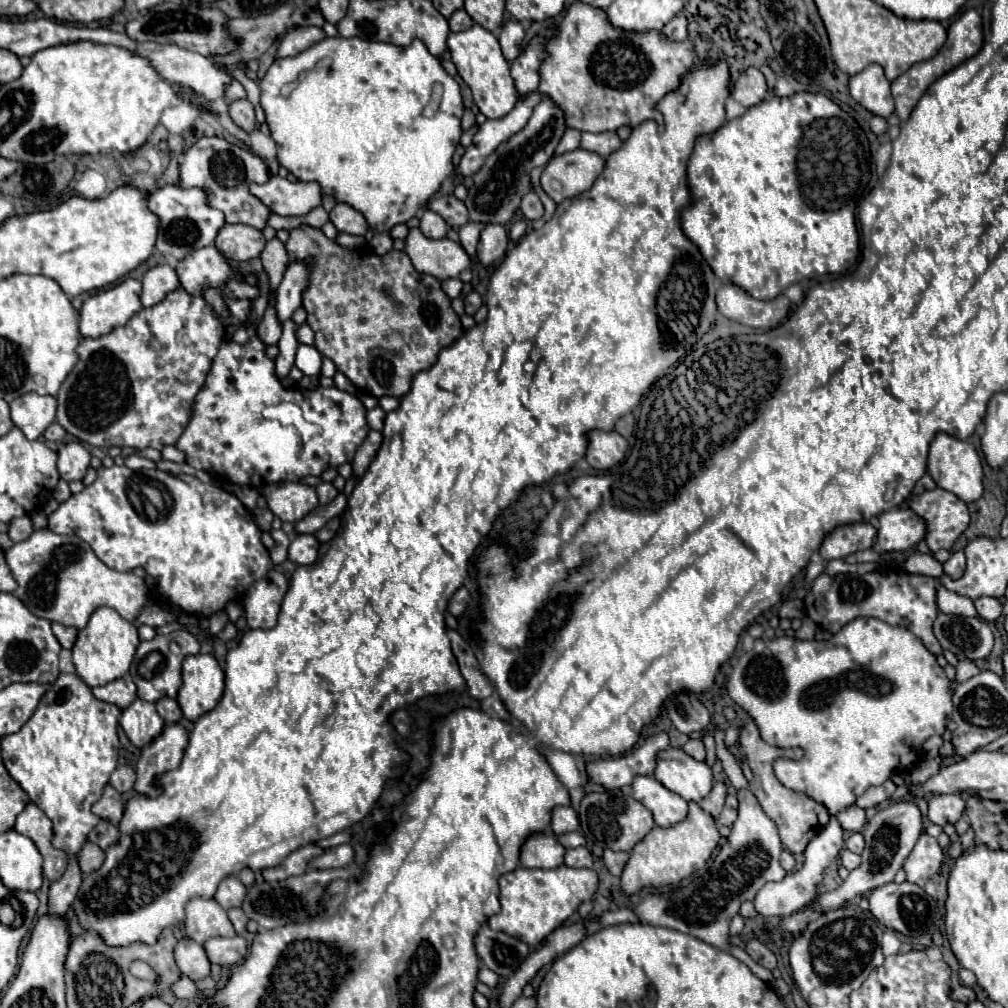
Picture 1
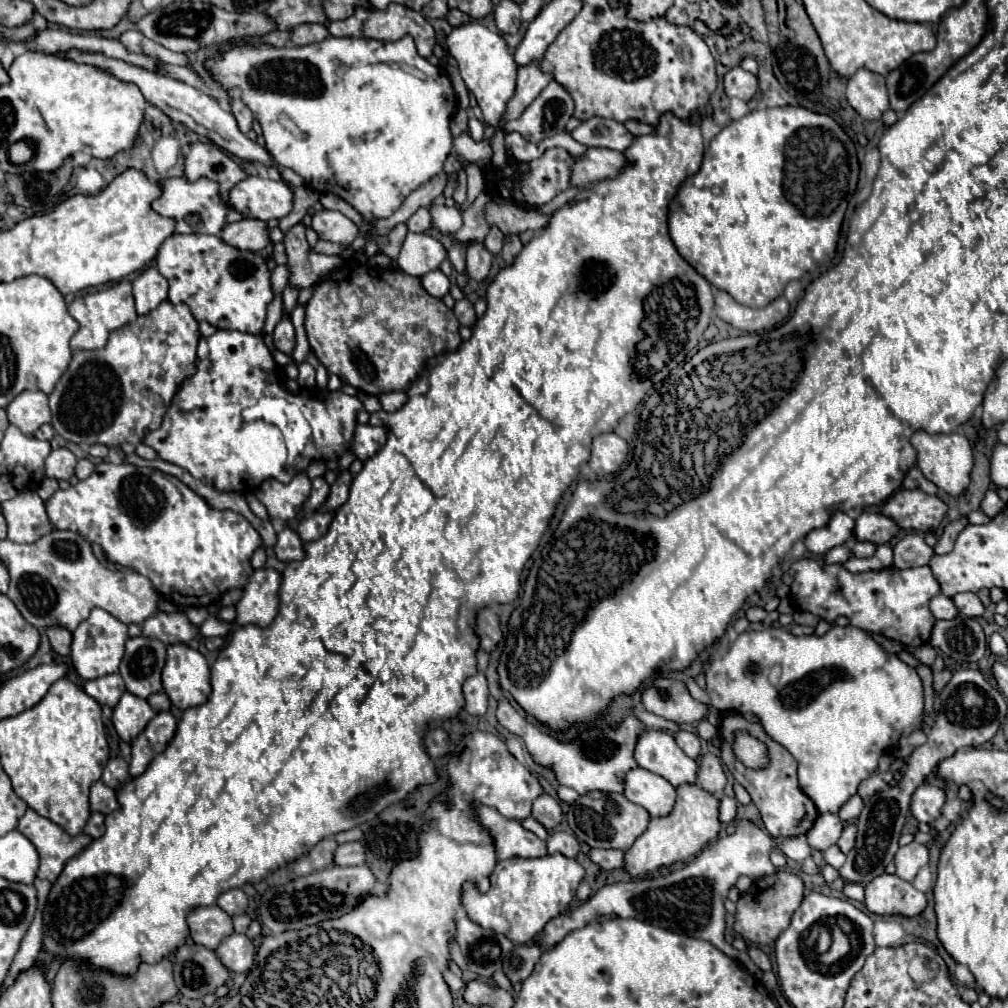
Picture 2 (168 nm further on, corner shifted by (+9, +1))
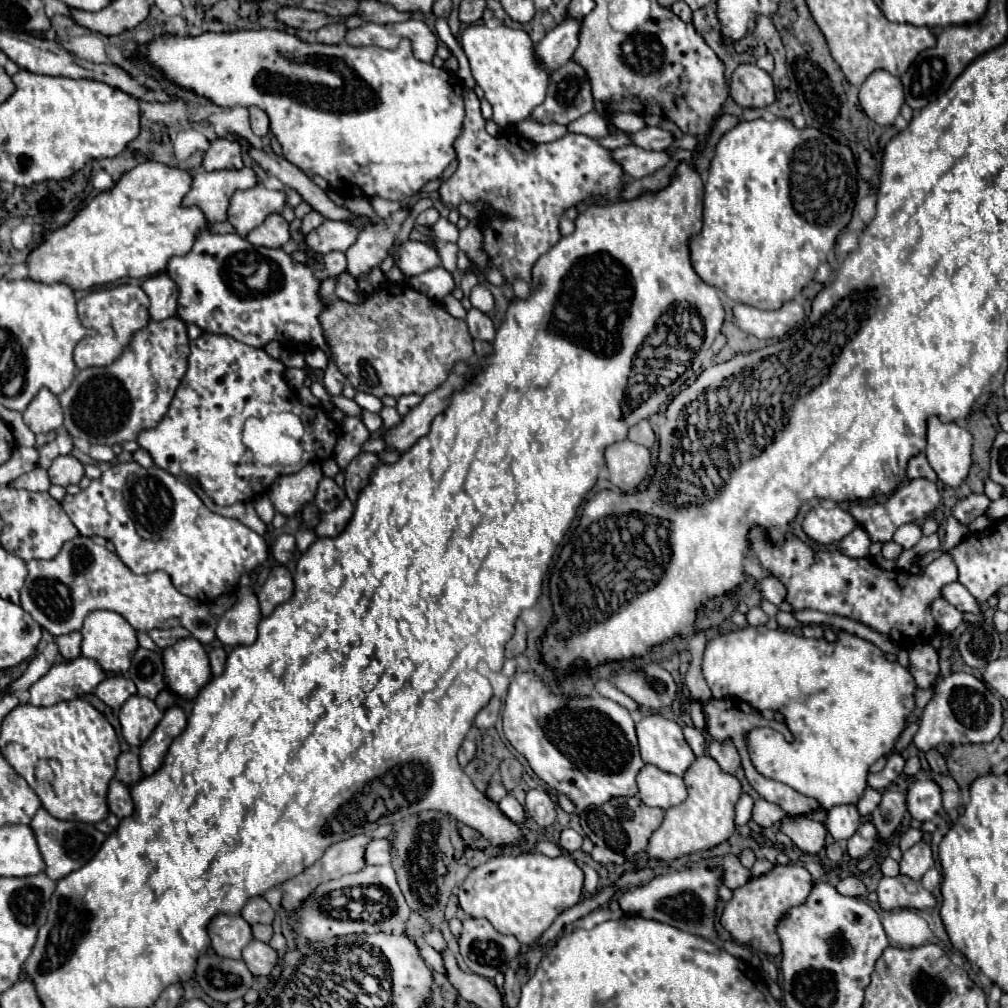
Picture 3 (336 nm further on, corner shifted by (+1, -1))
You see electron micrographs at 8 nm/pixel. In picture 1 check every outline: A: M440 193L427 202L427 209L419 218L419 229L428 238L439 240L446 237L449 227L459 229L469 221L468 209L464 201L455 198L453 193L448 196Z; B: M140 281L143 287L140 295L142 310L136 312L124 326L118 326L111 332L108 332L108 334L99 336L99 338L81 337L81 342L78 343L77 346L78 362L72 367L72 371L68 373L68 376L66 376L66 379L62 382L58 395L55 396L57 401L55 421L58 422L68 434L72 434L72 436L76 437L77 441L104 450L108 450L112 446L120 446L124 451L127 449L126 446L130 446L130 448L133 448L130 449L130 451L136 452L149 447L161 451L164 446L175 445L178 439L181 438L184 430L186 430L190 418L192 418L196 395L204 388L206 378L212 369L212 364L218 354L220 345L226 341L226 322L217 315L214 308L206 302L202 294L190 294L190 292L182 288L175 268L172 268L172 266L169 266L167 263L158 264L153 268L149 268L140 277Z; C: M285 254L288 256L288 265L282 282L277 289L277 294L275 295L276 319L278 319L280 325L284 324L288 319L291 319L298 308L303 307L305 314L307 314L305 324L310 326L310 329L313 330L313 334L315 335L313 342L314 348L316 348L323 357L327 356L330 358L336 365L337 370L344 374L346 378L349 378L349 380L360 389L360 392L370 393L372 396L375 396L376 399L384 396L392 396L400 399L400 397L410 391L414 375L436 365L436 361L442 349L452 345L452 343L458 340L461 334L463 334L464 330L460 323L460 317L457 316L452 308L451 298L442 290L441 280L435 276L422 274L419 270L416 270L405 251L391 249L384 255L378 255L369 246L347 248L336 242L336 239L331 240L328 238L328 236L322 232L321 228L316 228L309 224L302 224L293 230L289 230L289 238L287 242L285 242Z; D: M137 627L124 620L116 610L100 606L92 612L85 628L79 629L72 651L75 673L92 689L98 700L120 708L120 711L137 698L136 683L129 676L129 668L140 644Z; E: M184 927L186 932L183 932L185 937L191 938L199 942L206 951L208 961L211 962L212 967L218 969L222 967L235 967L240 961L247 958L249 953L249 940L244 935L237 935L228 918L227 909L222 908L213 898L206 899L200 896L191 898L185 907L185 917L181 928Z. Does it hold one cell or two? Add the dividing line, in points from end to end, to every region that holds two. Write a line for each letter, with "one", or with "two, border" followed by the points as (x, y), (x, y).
A: two, border (427, 209), (435, 211), (448, 227)
B: two, border (181, 285), (168, 291), (156, 303), (142, 307)
C: two, border (288, 264), (300, 261), (307, 271), (307, 285), (301, 292), (302, 306)
D: two, border (128, 673), (126, 672), (121, 677), (112, 679), (104, 685), (91, 688)
E: two, border (236, 935), (213, 936), (201, 944)

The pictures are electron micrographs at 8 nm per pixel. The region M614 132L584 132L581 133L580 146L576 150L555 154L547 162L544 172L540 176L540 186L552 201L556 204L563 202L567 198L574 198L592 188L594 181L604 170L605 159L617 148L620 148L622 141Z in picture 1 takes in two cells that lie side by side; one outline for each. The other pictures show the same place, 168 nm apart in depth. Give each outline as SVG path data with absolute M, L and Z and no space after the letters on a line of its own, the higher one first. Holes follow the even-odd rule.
M584 132L581 133L581 141L579 148L583 150L588 150L590 152L595 152L599 156L606 159L609 154L612 154L613 151L616 151L617 148L620 148L622 141L614 132Z
M579 147L555 154L544 167L540 186L554 203L559 204L590 190L604 170L604 164L604 157Z

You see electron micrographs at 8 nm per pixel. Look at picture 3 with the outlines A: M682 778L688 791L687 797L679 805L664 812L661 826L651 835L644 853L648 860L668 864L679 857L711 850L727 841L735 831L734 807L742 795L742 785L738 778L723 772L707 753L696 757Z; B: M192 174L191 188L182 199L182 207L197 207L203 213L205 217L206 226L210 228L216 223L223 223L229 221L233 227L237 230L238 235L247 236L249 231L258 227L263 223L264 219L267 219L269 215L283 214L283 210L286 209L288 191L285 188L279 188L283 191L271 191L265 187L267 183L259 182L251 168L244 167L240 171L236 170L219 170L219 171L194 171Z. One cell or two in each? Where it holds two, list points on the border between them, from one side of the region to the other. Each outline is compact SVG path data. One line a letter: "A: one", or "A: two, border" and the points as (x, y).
A: one
B: two, border (258, 180), (249, 188), (238, 189), (230, 197), (226, 216), (227, 220)

